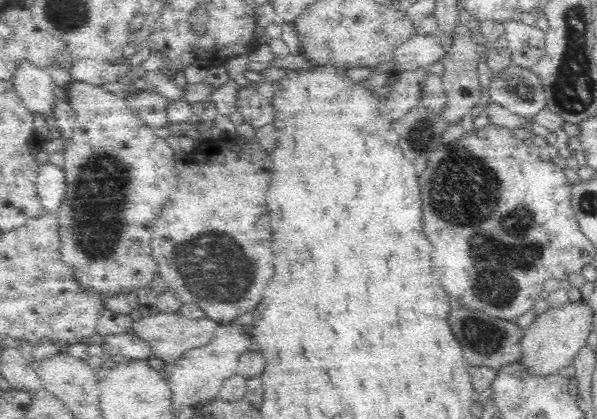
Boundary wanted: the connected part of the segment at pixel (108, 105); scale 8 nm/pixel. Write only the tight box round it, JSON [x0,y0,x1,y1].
[57,80,178,296]

